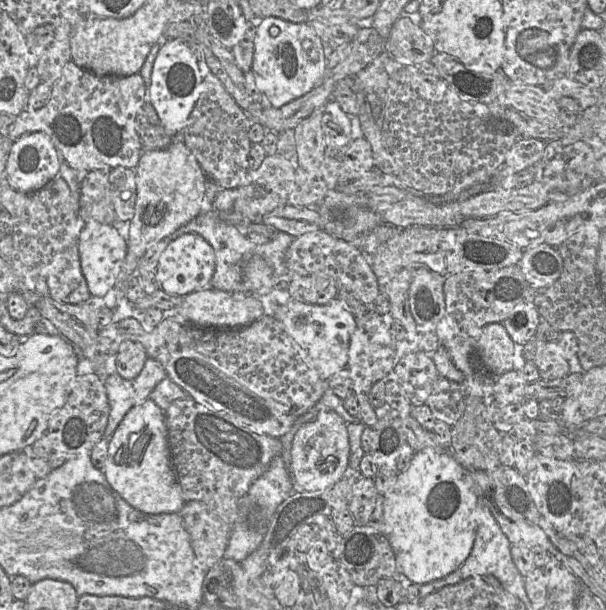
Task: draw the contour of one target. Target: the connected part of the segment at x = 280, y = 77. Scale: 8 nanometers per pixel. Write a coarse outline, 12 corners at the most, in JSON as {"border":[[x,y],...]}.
{"border":[[259,22],[251,71],[279,109],[323,80],[307,23]]}

